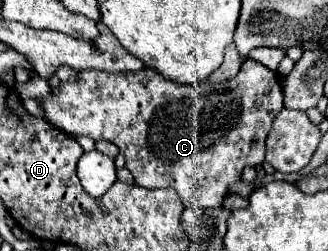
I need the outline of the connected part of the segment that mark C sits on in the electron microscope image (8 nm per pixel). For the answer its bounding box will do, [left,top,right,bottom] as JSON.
[39,59,283,209]

